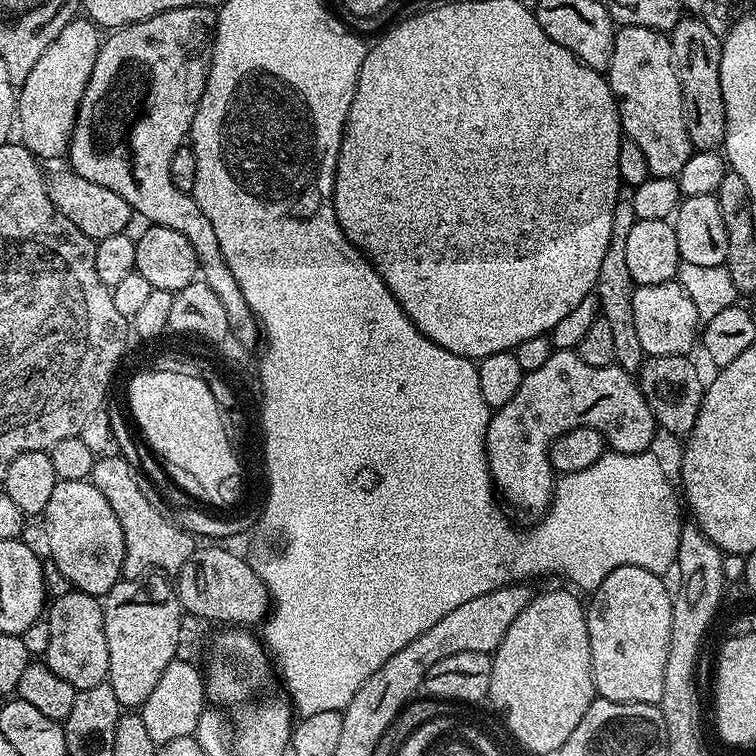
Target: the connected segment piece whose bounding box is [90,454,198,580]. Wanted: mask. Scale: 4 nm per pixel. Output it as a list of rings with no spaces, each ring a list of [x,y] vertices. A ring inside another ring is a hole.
[[[119,454],[101,455],[96,461],[90,479],[94,487],[102,490],[106,502],[110,502],[110,510],[114,510],[114,514],[122,526],[124,576],[127,579],[133,580],[155,572],[178,574],[182,570],[182,566],[186,566],[190,554],[194,554],[197,550],[197,537],[191,536],[186,530],[179,528],[167,515],[163,516],[152,505],[153,497],[146,491],[136,469],[131,468],[123,456]]]

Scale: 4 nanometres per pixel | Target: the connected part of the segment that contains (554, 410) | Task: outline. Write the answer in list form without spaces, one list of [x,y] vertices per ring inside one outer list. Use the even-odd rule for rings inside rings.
[[[556,350],[538,370],[526,372],[522,386],[506,406],[495,409],[492,421],[486,430],[486,454],[492,483],[499,495],[504,496],[520,512],[529,512],[539,517],[552,507],[554,473],[548,460],[552,441],[564,432],[575,428],[593,428],[604,436],[604,443],[611,451],[622,454],[638,454],[653,447],[652,439],[658,433],[656,415],[650,410],[646,398],[640,393],[639,383],[619,366],[595,368],[586,366],[582,358],[572,350]]]

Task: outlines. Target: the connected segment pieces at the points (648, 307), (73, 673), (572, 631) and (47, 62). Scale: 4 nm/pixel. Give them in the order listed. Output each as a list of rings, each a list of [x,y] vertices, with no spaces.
[[[667,280],[657,284],[642,284],[634,290],[634,327],[642,342],[645,357],[682,356],[691,353],[692,343],[697,343],[702,321],[690,294],[682,290],[680,281]]]
[[[70,590],[66,594],[55,597],[47,605],[46,619],[50,626],[50,646],[46,646],[42,660],[58,678],[70,682],[78,690],[90,690],[90,686],[98,686],[108,679],[110,670],[110,649],[106,647],[106,626],[104,625],[104,606],[97,597]]]
[[[544,592],[533,595],[531,602],[510,622],[506,638],[491,653],[492,673],[488,700],[504,715],[504,724],[524,748],[532,752],[559,753],[560,748],[574,734],[574,726],[582,722],[582,714],[594,699],[592,663],[590,662],[590,634],[585,605],[572,592]]]
[[[77,18],[70,21],[62,34],[46,46],[42,58],[34,62],[34,70],[30,70],[29,76],[19,85],[16,98],[18,136],[20,132],[19,139],[37,158],[47,161],[67,153],[78,106],[82,102],[86,82],[90,82],[90,70],[94,70],[101,43],[101,29],[91,20]]]

